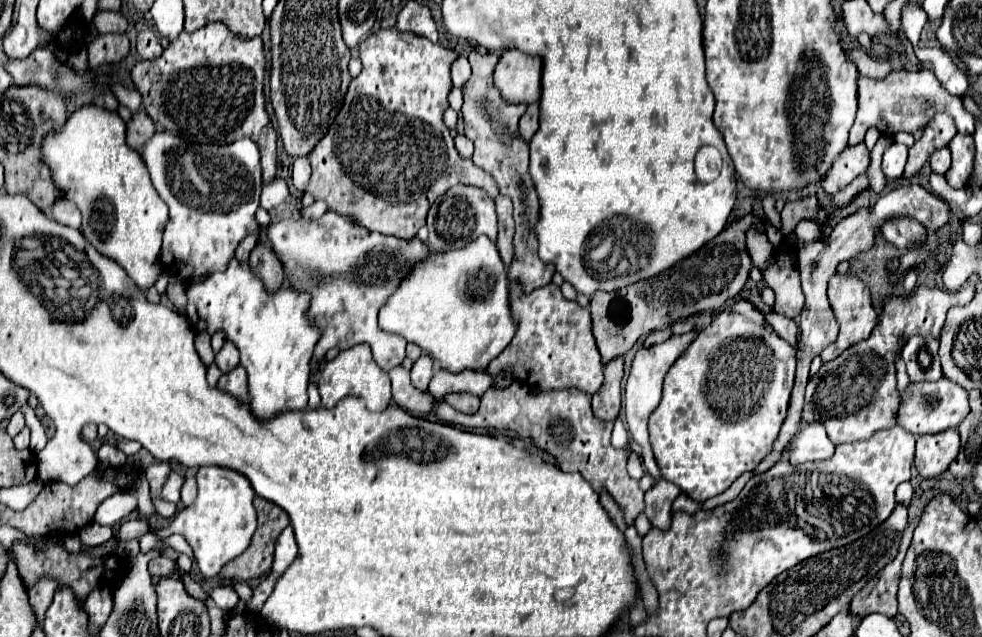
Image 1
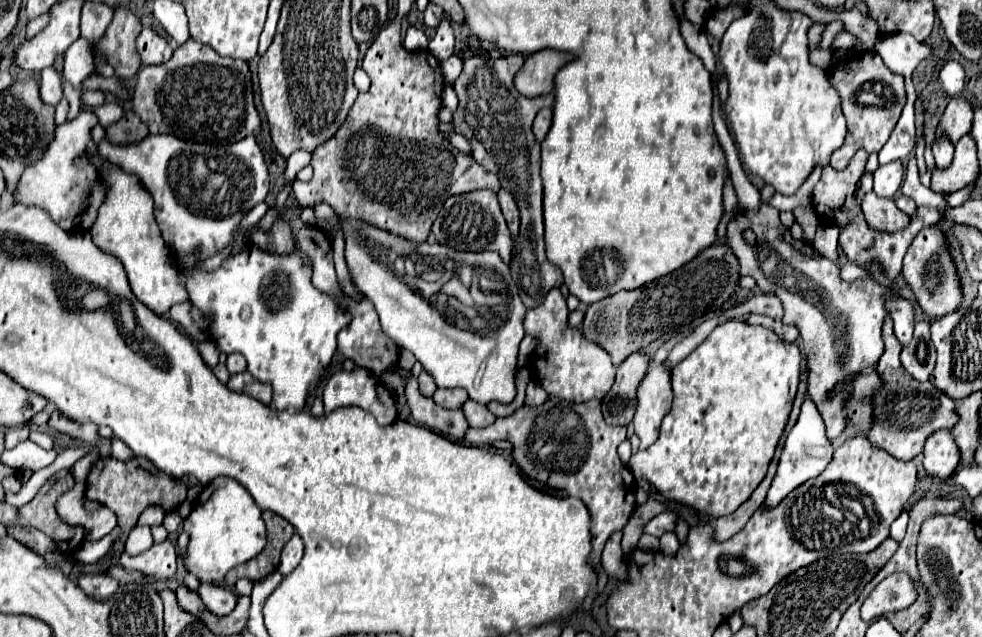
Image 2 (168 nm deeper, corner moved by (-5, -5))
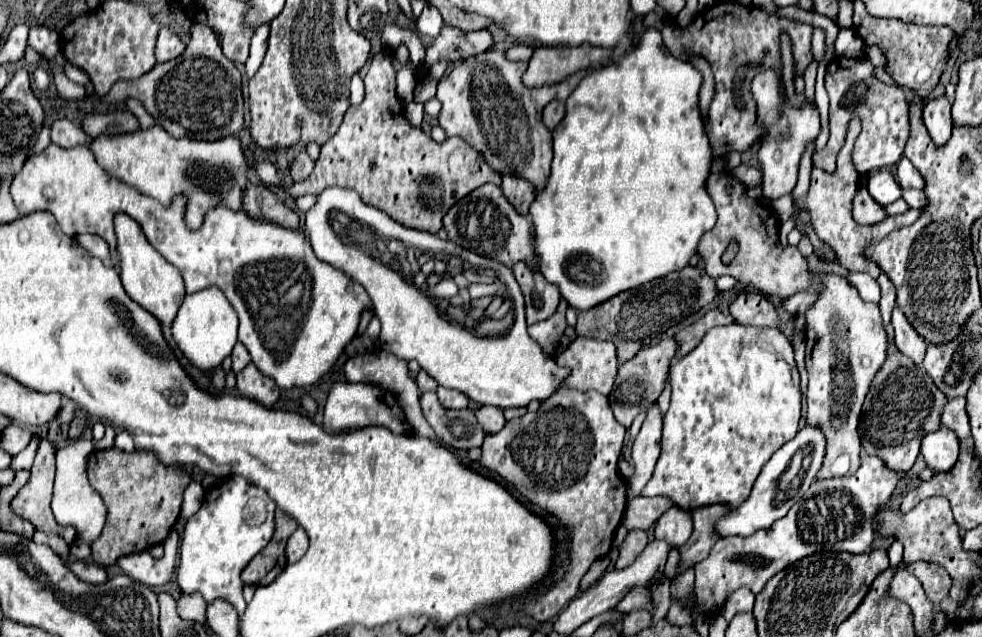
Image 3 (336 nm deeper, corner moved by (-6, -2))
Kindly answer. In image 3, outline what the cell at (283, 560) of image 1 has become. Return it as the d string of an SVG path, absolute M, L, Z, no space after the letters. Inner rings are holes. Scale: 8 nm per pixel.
M299 527L287 541L287 549L285 549L285 555L287 555L287 565L293 565L297 563L305 551L307 551L307 545L309 545L309 539L307 539L307 533Z

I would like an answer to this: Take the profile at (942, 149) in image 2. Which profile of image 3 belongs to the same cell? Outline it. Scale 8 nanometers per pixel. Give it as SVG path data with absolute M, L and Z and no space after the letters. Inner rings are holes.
M941 95L937 99L931 99L925 107L923 107L923 123L933 139L933 143L937 147L943 147L953 131L953 123L951 123L951 101Z

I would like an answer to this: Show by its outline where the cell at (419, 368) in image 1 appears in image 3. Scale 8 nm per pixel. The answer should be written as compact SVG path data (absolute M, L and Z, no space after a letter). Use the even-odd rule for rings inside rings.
M423 369L419 371L419 375L417 375L417 385L419 385L419 389L425 393L425 391L435 391L439 385L437 385L437 381L433 379L433 377L429 377Z

